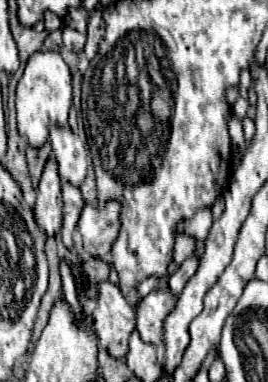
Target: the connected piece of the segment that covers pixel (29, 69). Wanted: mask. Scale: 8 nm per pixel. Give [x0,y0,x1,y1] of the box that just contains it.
[16,52,72,148]

